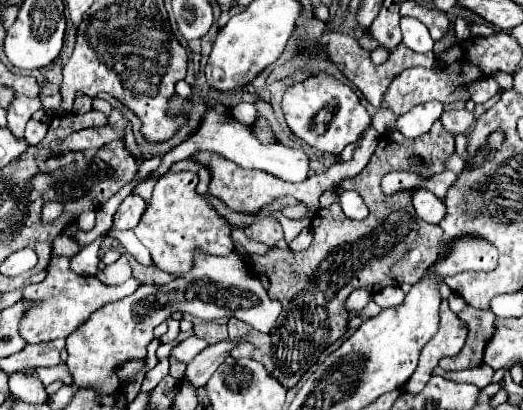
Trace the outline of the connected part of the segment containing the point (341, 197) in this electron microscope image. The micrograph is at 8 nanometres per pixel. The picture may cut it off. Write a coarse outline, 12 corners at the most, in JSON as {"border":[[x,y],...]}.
{"border":[[326,192],[326,206],[340,202],[344,214],[364,220],[368,208],[360,194]]}

